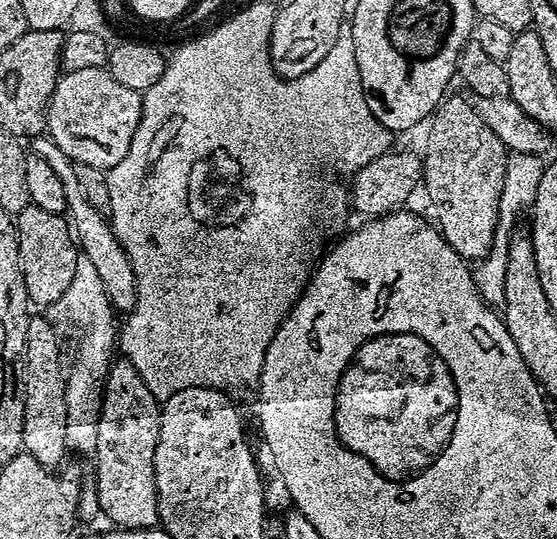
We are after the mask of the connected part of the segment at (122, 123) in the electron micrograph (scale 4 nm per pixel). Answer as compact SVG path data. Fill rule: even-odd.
M108 67L65 72L55 86L47 109L47 136L78 164L102 170L114 168L127 154L141 121L142 93L115 82Z

